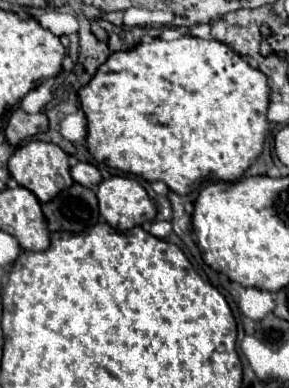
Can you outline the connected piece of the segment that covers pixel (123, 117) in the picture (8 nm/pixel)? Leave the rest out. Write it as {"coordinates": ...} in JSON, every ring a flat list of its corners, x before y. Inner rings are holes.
{"coordinates":[[184,35,174,41,164,41,164,39,154,39,150,43,140,43,132,53,112,53,104,65,96,71,96,77,80,89,80,103,82,111,88,117,88,149,96,157,98,163,106,163,114,169,134,173,146,181,162,181,166,183,174,193,178,195,188,195,194,189,200,187,202,181,236,181,242,177,242,173,260,157,264,149,264,139,268,133,268,119,266,119,266,109,268,109,268,95,270,87,266,83,266,75,260,69,250,67,238,53,234,53,228,45,216,41,216,39,200,39,192,35]]}

